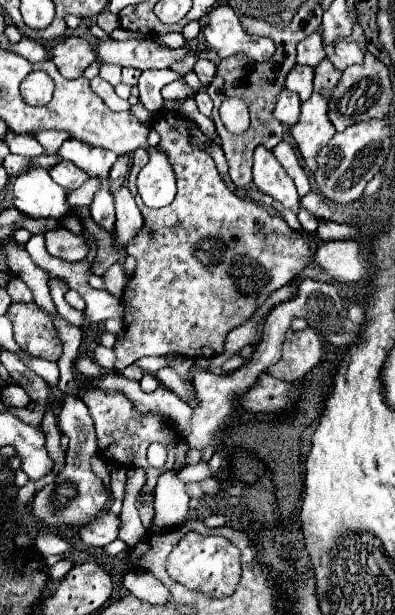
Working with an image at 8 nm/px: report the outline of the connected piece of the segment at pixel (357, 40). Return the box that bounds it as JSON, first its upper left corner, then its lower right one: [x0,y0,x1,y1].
[326,25,366,71]

